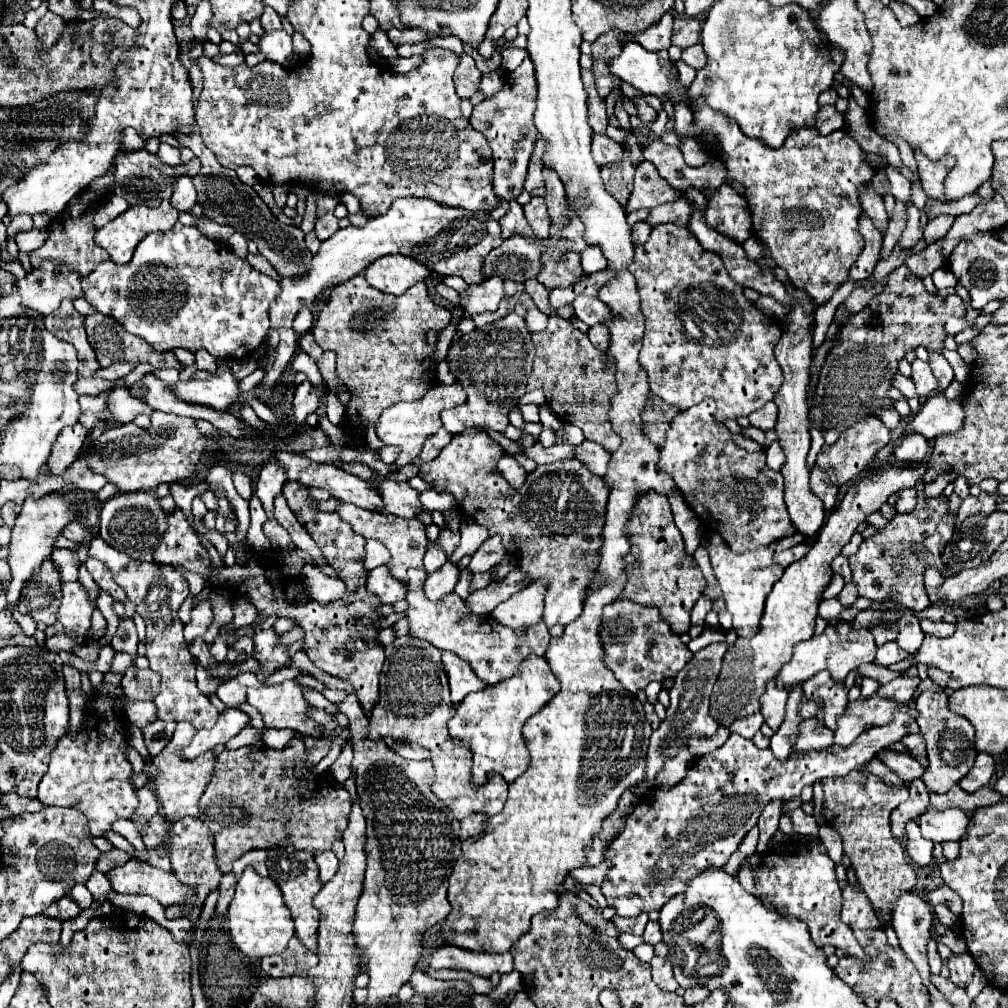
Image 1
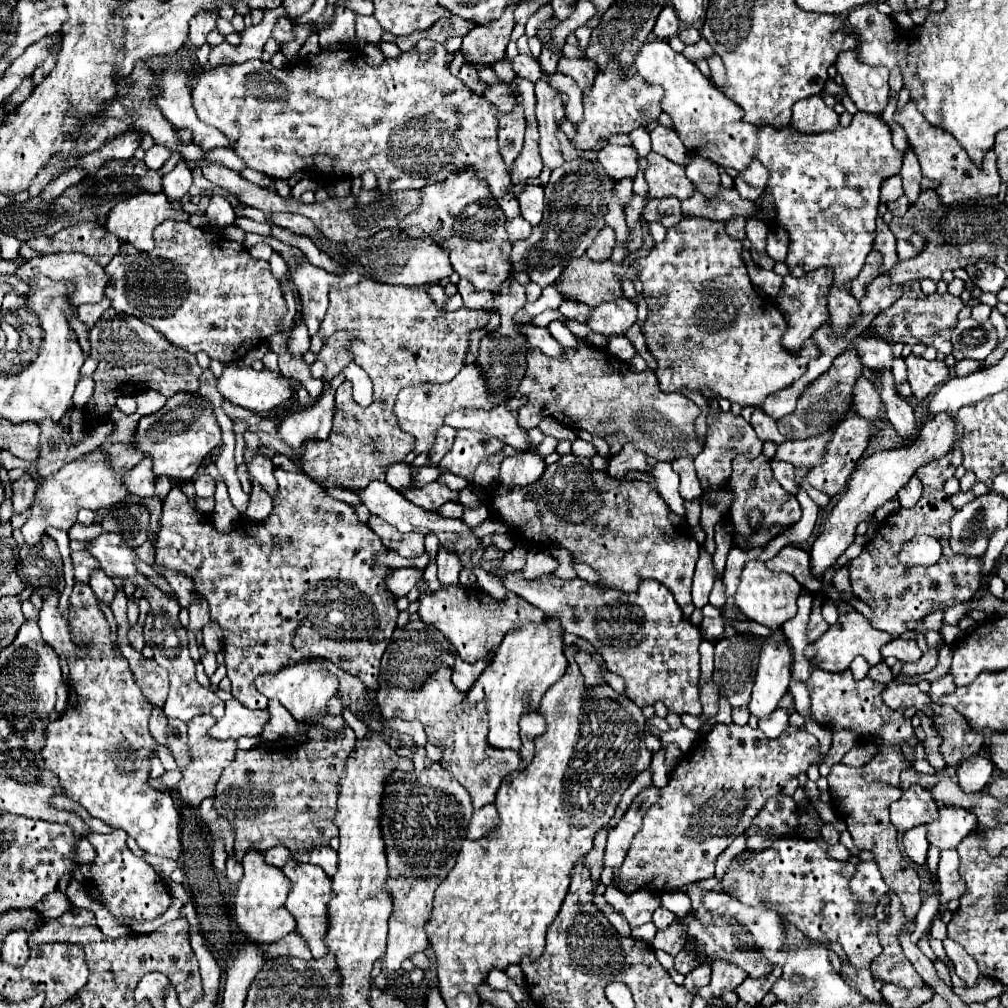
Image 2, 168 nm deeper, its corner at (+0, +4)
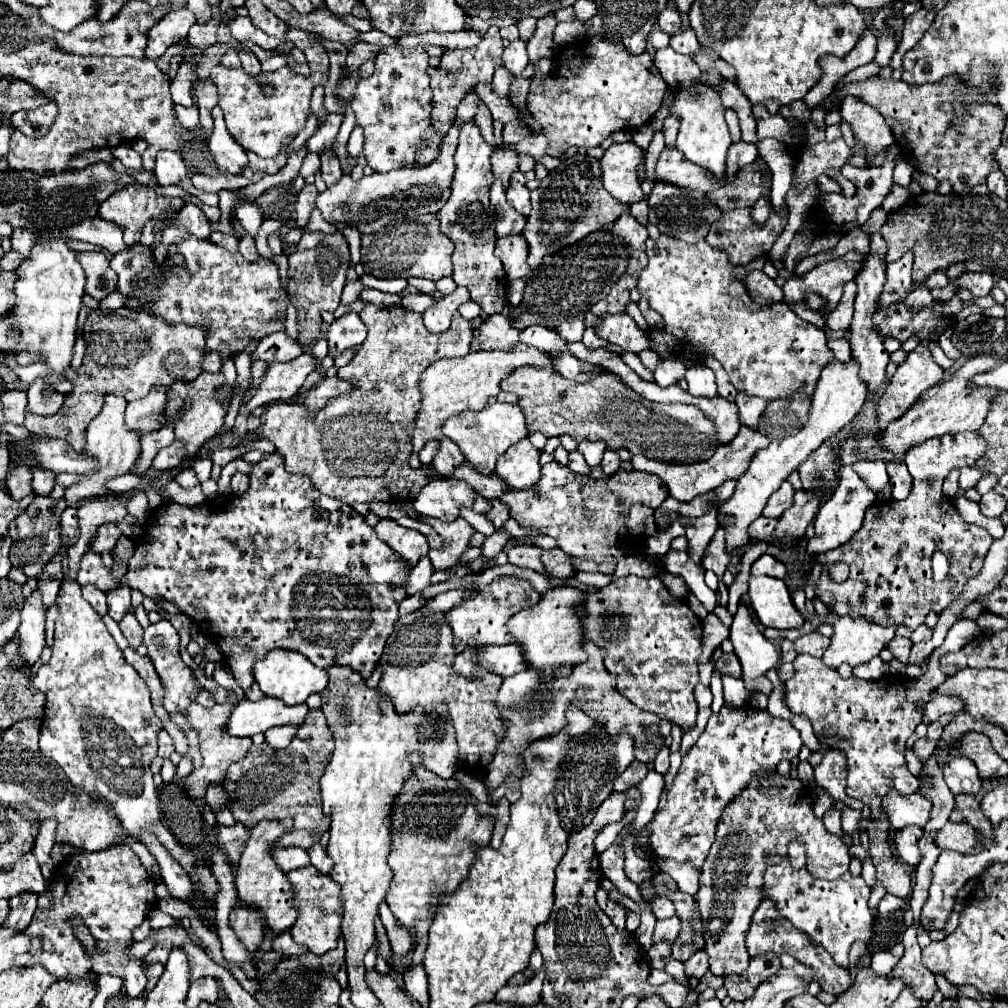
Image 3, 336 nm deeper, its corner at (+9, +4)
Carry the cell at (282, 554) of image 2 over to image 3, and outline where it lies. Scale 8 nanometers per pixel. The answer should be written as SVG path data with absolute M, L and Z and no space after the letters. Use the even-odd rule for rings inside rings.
M278 453L266 455L262 461L252 465L250 471L250 489L244 495L222 495L216 497L208 503L202 505L178 505L172 501L164 501L160 507L156 507L152 511L152 519L146 525L146 535L144 539L136 545L136 551L132 555L128 573L122 579L114 579L112 573L104 567L102 557L94 551L84 553L82 563L80 563L80 571L78 571L78 583L82 587L86 585L94 585L100 591L110 591L116 587L130 587L130 589L138 589L142 591L146 597L150 597L152 601L160 603L162 601L170 601L178 607L180 613L188 615L192 621L208 623L208 629L212 633L216 633L216 639L220 639L220 649L224 659L228 661L238 685L246 691L254 677L252 677L252 667L258 659L264 659L268 651L272 649L292 649L292 651L300 651L302 655L306 655L316 667L330 667L330 665L350 665L352 669L358 669L358 673L362 673L364 679L370 677L370 673L374 671L382 649L386 645L386 639L390 637L394 623L398 621L398 605L402 599L408 597L406 593L406 581L408 581L408 573L410 573L410 563L406 559L402 559L396 551L392 551L382 539L378 539L378 535L374 533L374 529L364 521L364 517L360 513L356 513L350 505L342 503L342 501L334 501L332 497L324 497L310 481L310 477L302 475L302 473L288 473L284 469L284 457Z

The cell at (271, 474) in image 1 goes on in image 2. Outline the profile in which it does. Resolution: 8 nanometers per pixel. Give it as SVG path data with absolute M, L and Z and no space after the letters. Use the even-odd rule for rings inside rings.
M327 387L317 403L293 413L279 427L279 439L291 447L295 455L301 453L303 445L309 441L323 441L331 435L335 411L335 391Z

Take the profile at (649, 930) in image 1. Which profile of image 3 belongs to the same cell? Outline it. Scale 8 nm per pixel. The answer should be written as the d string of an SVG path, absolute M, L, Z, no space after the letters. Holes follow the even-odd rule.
M656 897L652 903L652 911L656 915L656 919L666 919L674 915L674 905L668 897Z

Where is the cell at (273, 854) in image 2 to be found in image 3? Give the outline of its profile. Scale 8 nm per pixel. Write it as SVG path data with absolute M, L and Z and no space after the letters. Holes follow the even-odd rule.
M286 847L286 849L278 849L274 853L274 859L278 863L278 867L288 873L288 871L294 871L294 869L302 869L302 867L308 867L310 865L310 857L304 849L300 847Z

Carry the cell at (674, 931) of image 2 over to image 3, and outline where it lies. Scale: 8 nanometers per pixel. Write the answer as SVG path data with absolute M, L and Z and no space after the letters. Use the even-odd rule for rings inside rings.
M670 917L670 919L662 919L656 921L656 931L654 931L654 943L666 939L666 941L674 941L678 937L680 931L680 919L678 917Z

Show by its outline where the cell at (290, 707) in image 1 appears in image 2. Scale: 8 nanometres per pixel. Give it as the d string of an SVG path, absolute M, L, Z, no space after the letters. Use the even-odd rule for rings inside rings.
M303 661L291 667L283 667L277 675L263 675L255 679L255 689L263 693L267 699L277 699L297 721L301 723L311 723L315 711L327 709L327 703L331 697L335 697L339 687L339 681L335 675L321 671L315 663Z

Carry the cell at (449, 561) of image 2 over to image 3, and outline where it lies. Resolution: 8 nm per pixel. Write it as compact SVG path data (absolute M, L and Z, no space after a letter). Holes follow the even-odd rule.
M462 517L452 521L452 523L444 523L444 521L434 521L434 519L424 519L428 525L434 527L434 531L442 537L444 545L440 549L432 549L428 553L432 565L436 571L446 571L448 567L456 565L456 561L460 559L460 555L464 553L464 549L468 547L470 537L474 535L474 527L464 521Z

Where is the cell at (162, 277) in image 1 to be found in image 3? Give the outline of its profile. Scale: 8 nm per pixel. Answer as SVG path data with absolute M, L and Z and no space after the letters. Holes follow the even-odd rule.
M196 237L182 241L178 249L186 251L186 265L156 265L144 245L134 245L112 257L110 267L118 273L118 291L128 295L128 309L154 313L174 325L204 325L208 329L208 353L220 353L222 359L238 355L252 339L284 331L282 323L270 323L286 313L286 291L274 261L248 263L240 253L230 253Z

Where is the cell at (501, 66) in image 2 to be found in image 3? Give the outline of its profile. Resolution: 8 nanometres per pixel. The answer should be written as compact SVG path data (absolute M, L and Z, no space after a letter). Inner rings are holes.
M516 39L510 43L510 47L504 49L504 55L502 55L502 63L508 71L512 73L522 73L524 67L528 65L528 53L526 53L526 45L528 41L522 41L522 39Z

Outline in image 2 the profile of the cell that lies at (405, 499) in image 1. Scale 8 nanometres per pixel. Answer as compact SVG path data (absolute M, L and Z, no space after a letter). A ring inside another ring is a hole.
M433 481L429 485L425 485L423 489L417 489L417 487L411 487L411 489L403 489L401 495L405 499L409 499L411 503L419 505L421 509L427 509L427 511L435 511L437 507L441 507L443 503L447 501L457 501L459 499L459 493L451 491L449 487Z

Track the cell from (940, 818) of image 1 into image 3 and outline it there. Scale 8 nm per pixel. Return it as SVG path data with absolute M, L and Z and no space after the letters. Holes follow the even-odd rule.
M948 821L942 831L938 831L936 845L940 849L952 849L952 851L958 851L964 855L982 851L978 833L966 823L952 823L952 821Z

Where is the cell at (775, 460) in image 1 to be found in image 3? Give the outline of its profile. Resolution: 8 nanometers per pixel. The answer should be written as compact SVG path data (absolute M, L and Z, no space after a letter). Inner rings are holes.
M784 481L780 485L780 489L776 493L772 493L772 497L768 499L766 507L764 507L764 517L782 517L782 513L794 503L794 489L788 481Z

